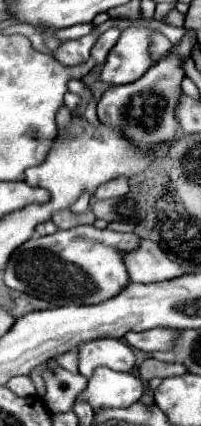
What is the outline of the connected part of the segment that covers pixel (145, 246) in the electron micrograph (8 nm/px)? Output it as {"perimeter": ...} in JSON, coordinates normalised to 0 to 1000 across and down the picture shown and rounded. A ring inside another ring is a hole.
{"perimeter":[[[697,559],[687,577],[617,596],[617,620],[657,662],[796,662],[836,653],[886,653],[915,634],[856,615],[806,582],[726,559]]]}

